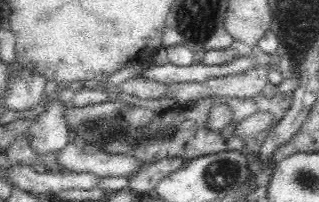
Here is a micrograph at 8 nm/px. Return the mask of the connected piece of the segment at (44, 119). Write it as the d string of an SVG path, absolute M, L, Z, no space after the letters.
M51 103L47 111L36 116L27 134L33 135L31 147L39 156L49 152L57 152L69 144L69 131L63 118L63 111L69 105L63 103Z

